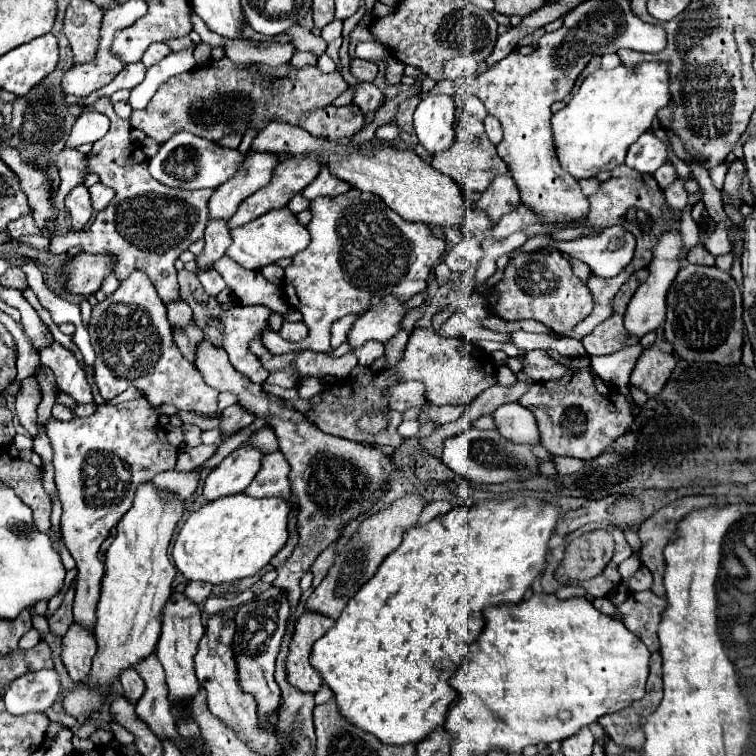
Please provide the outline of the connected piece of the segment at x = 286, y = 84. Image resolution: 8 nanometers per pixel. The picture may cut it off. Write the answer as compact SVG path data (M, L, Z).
M221 58L205 66L209 68L183 72L161 84L147 108L133 110L131 126L143 130L157 140L157 144L165 144L177 132L191 132L205 140L219 142L231 134L243 136L249 128L261 132L267 122L273 120L299 126L303 114L329 106L349 88L339 72L325 74L317 66L297 68L291 62L271 68L267 64L237 66L229 58Z

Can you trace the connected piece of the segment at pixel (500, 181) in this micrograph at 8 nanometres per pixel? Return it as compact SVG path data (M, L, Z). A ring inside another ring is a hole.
M501 174L493 178L489 188L477 200L477 208L489 212L493 216L493 224L507 212L511 212L519 204L519 188L509 174Z

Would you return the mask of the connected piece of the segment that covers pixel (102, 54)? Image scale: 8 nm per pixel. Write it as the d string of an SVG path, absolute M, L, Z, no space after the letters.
M101 44L99 54L97 54L97 62L79 64L79 66L71 68L61 80L61 90L65 94L89 96L93 90L109 84L125 66L127 66L127 62L121 62L111 52L111 48L105 48Z

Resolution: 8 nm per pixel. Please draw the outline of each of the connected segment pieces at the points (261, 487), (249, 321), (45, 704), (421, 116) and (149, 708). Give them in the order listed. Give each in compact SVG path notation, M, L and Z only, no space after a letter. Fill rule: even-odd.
M275 450L265 456L261 470L253 478L253 482L247 486L245 494L255 498L281 496L291 504L291 486L289 486L287 474L289 474L289 464L281 454L281 450Z
M239 306L239 308L225 310L221 314L225 326L223 346L229 354L229 360L235 366L235 370L239 370L255 384L263 384L269 372L265 372L261 362L253 354L249 354L247 346L255 336L263 332L269 314L271 310L265 306Z
M55 670L27 672L13 682L13 698L7 702L11 714L47 712L61 696L61 682Z
M431 94L415 110L415 132L419 142L433 154L453 144L453 120L455 120L455 98L447 94Z
M149 654L141 660L141 664L137 662L133 668L145 680L145 692L137 702L137 714L141 714L147 724L151 724L153 732L157 732L157 738L173 736L177 740L177 746L181 746L181 736L177 736L169 710L165 672L159 658L155 654Z

